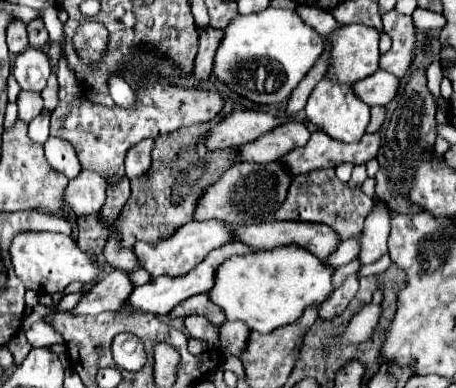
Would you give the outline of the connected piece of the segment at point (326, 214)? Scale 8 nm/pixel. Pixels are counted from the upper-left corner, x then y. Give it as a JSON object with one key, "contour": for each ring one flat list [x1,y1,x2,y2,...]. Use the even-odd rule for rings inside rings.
{"contour":[[319,168,293,178,289,194,275,211,275,219,321,222,333,226,341,238,351,238,363,230,363,220,373,210,373,206,375,200,363,194,361,186,341,182,333,168]]}

